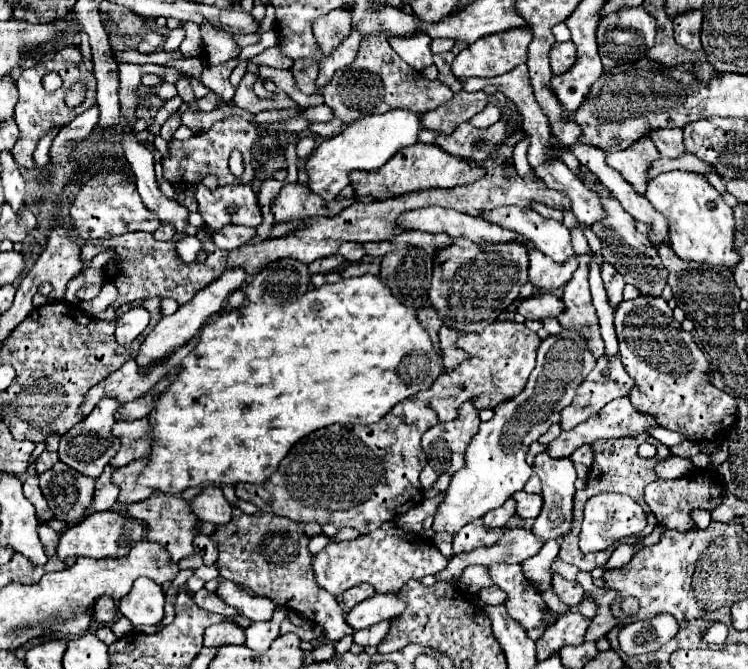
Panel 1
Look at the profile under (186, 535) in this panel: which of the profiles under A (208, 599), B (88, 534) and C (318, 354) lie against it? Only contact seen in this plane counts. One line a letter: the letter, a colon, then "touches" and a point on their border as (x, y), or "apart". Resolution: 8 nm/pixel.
A: apart
B: touches (136, 520)
C: touches (168, 493)

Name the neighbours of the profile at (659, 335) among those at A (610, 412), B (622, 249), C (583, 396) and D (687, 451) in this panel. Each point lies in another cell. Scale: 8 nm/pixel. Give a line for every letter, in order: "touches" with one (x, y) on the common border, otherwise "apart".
A: touches (643, 412)
B: touches (650, 296)
C: touches (627, 373)
D: touches (695, 441)

